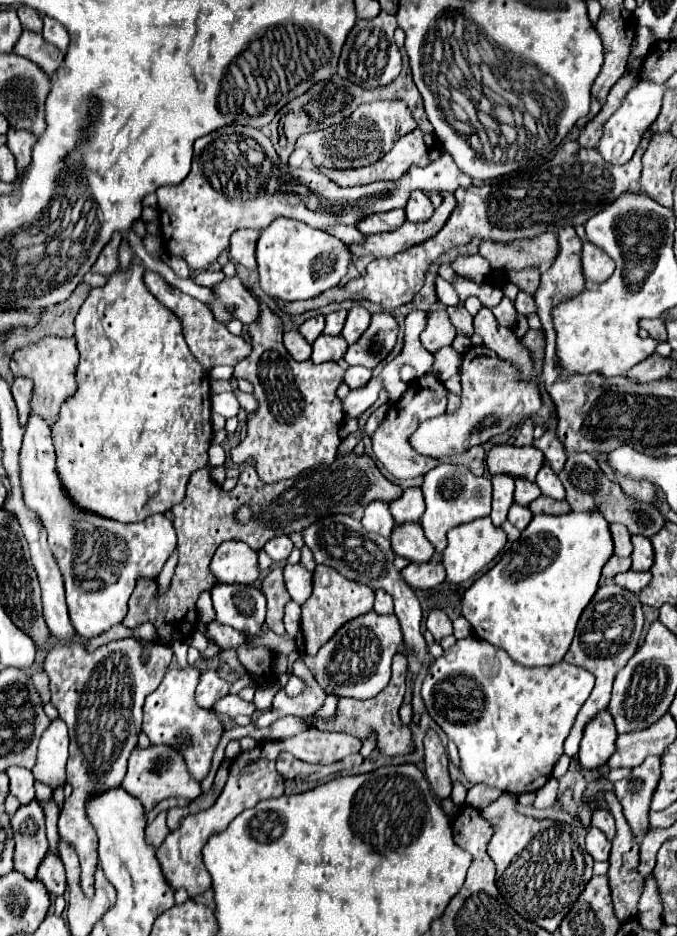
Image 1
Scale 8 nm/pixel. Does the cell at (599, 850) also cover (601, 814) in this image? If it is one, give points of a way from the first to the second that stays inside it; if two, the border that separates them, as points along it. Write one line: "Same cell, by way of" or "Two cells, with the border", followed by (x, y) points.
Two cells, with the border (591, 826), (600, 829), (600, 831), (602, 831), (602, 833), (604, 833), (604, 835), (606, 835), (606, 837), (611, 842)

